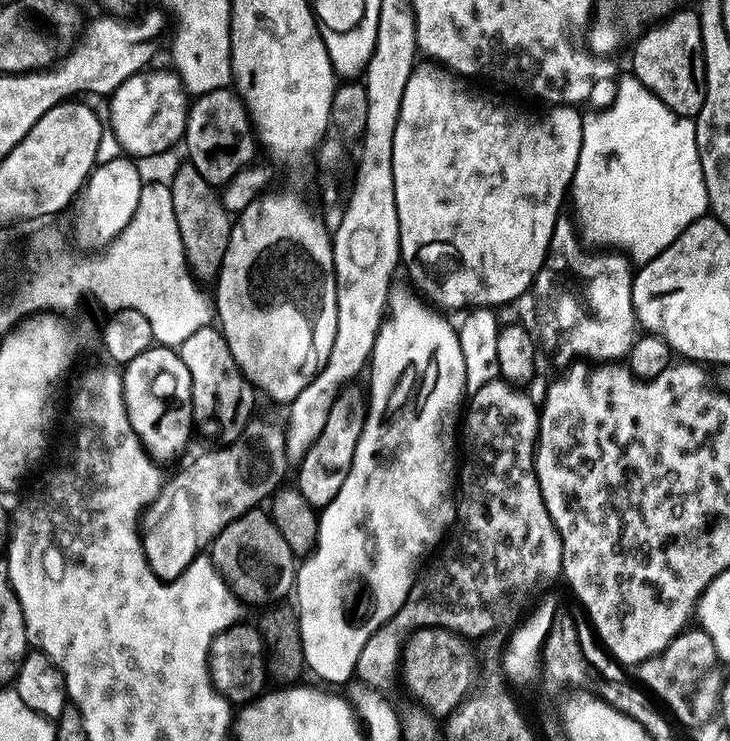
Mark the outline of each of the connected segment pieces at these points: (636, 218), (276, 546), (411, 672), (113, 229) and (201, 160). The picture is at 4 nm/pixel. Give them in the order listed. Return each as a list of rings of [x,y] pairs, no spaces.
[[[631,74],[621,75],[616,80],[616,93],[614,98],[604,108],[592,110],[584,116],[584,125],[582,126],[582,154],[578,154],[578,166],[574,170],[574,178],[570,189],[570,208],[572,204],[571,215],[574,217],[574,223],[580,233],[580,239],[585,245],[595,246],[600,250],[619,250],[623,255],[632,261],[633,265],[639,266],[658,258],[686,226],[690,226],[698,218],[702,218],[709,211],[708,195],[706,194],[706,178],[702,174],[702,162],[698,154],[698,138],[696,137],[696,121],[691,116],[679,116],[670,106],[657,98],[638,78]]]
[[[253,510],[230,522],[210,544],[212,561],[220,569],[233,592],[245,605],[268,606],[293,591],[296,583],[298,556],[290,550],[290,542],[274,526],[271,515]]]
[[[419,628],[409,636],[404,644],[404,655],[400,661],[402,684],[408,687],[413,701],[421,704],[427,712],[437,718],[451,717],[452,713],[468,697],[478,680],[478,652],[472,648],[467,639],[459,632],[452,632],[449,628]]]
[[[112,160],[108,168],[97,166],[92,169],[87,184],[84,185],[76,208],[76,240],[84,250],[104,250],[130,222],[133,209],[138,206],[139,190],[142,185],[140,172],[132,168],[133,161]]]
[[[231,87],[210,90],[191,101],[182,144],[188,147],[187,159],[196,167],[198,174],[214,186],[227,184],[255,161],[252,159],[256,156],[256,148],[258,152],[252,119]]]

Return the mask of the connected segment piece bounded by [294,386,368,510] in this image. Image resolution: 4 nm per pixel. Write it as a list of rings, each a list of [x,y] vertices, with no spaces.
[[[349,386],[341,390],[330,406],[330,415],[326,418],[326,427],[314,441],[314,446],[306,452],[306,458],[295,469],[294,487],[300,491],[302,498],[319,510],[325,508],[342,490],[346,474],[350,474],[350,462],[354,462],[354,450],[358,450],[358,438],[362,438],[362,426],[368,413],[368,397],[363,387]]]

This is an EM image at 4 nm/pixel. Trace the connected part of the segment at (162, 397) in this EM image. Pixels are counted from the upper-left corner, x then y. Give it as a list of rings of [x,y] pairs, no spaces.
[[[153,346],[123,365],[124,401],[130,424],[149,455],[158,462],[172,460],[192,436],[194,381],[175,347]]]

